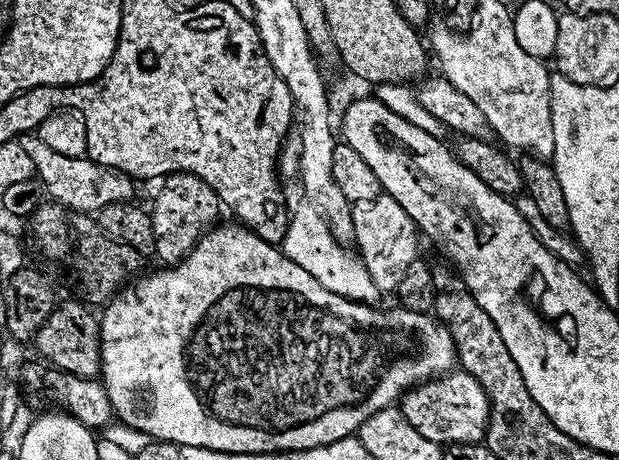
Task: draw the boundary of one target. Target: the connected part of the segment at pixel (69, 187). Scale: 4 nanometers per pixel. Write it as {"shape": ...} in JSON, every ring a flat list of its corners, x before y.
{"shape":[[35,132,20,134,17,141,19,147,24,148,26,155,33,160,37,177,44,185,45,194,55,204,62,205,71,212,97,213,112,202,130,201,135,198,135,180,116,169,108,169,89,157,61,155,58,151,51,150]]}

